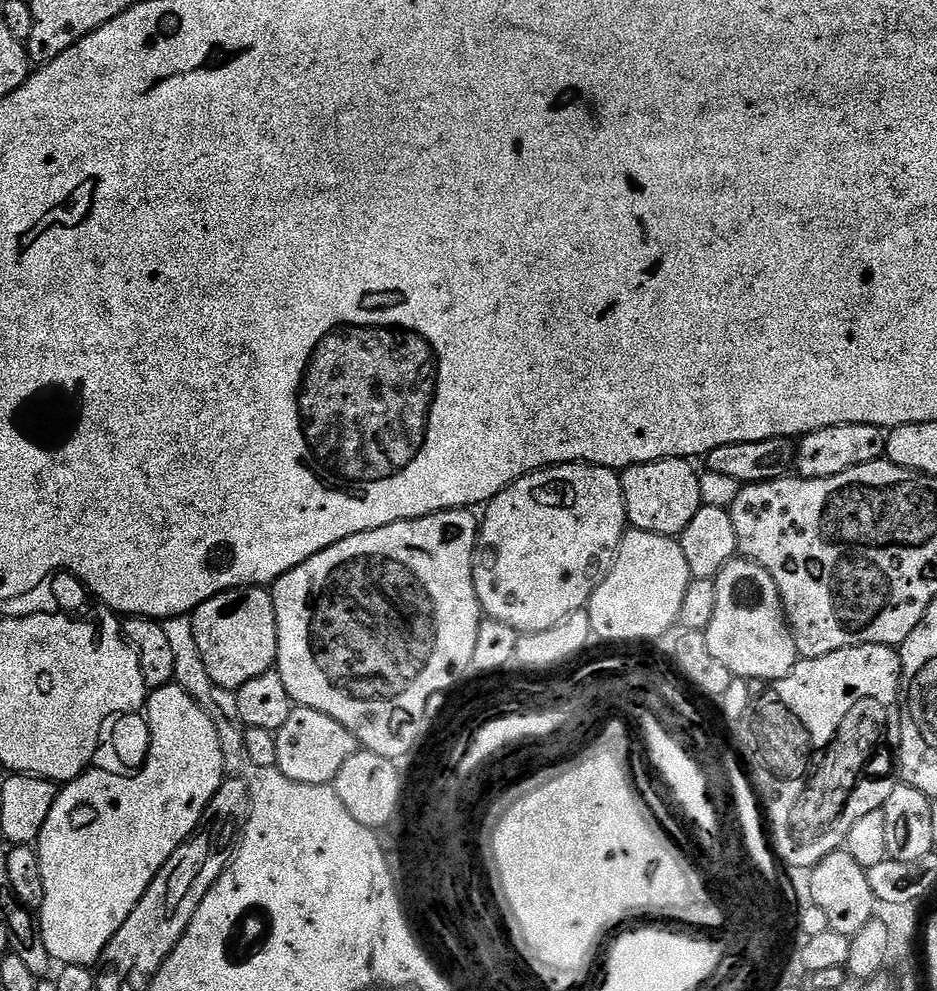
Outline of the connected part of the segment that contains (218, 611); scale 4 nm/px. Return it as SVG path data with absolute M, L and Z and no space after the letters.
M267 587L232 588L202 602L190 617L203 665L218 686L235 690L258 678L258 674L275 669L278 626L272 594Z

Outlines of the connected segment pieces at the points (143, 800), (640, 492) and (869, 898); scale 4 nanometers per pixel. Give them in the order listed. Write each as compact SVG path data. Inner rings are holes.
M177 682L167 684L161 688L151 689L150 692L150 758L145 761L144 768L137 776L130 778L114 778L100 770L83 772L72 783L63 785L57 791L54 806L50 806L50 814L46 818L46 826L42 826L42 834L38 841L40 865L42 866L42 882L46 882L46 898L38 909L38 927L42 942L46 942L46 950L52 955L53 961L61 965L82 964L92 966L103 957L106 946L118 934L118 930L130 918L134 906L146 894L146 890L154 882L154 878L166 866L169 858L184 845L184 841L200 827L200 819L204 817L206 806L210 806L210 798L223 786L226 779L222 742L219 740L218 730L211 720L210 714L194 697L183 689Z
M687 459L655 460L649 464L631 464L623 469L620 485L624 495L627 523L650 534L679 537L690 526L700 503L700 472L692 469Z
M837 850L822 858L807 873L808 892L811 903L826 910L826 922L838 934L854 937L866 922L870 922L877 915L878 901L874 898L874 890L870 890L870 882L866 869L858 866L854 858L846 850Z

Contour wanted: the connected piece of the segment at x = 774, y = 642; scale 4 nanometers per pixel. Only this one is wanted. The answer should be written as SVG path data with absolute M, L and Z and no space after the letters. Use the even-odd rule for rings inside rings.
M734 558L714 579L718 590L718 603L714 606L714 618L710 618L710 626L704 631L710 654L714 654L714 658L718 658L718 662L722 662L722 666L726 666L726 670L730 670L733 677L749 682L771 682L790 674L798 659L796 643L784 615L784 603L780 600L778 586L774 586L774 578L770 578L763 566L755 564L753 560Z

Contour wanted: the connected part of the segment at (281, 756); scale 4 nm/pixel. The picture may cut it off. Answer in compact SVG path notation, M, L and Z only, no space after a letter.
M293 707L290 718L286 718L286 723L275 734L278 742L276 767L286 778L303 784L331 785L346 760L358 751L354 734L350 734L342 722L309 708Z

